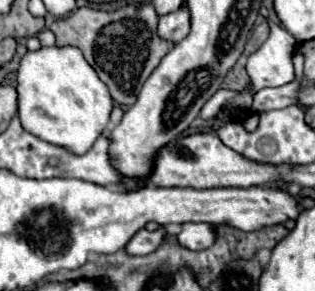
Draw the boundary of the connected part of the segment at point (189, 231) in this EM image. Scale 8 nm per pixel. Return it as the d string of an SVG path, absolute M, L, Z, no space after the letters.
M183 225L177 237L183 241L183 245L187 245L187 249L203 249L203 245L211 245L215 231L211 225Z

